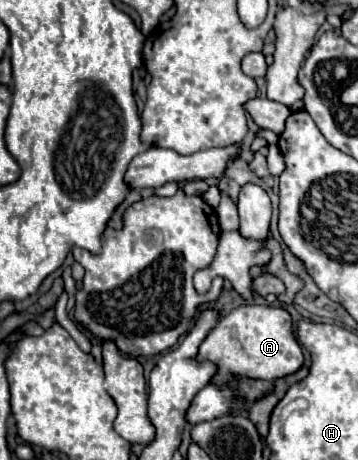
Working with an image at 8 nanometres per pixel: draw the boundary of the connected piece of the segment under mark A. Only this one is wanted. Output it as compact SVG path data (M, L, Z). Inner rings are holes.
M245 304L233 308L219 324L207 334L195 356L199 362L213 362L217 372L211 384L219 388L235 388L241 378L249 380L277 380L297 372L303 364L303 352L293 336L293 322L287 310L277 306Z

